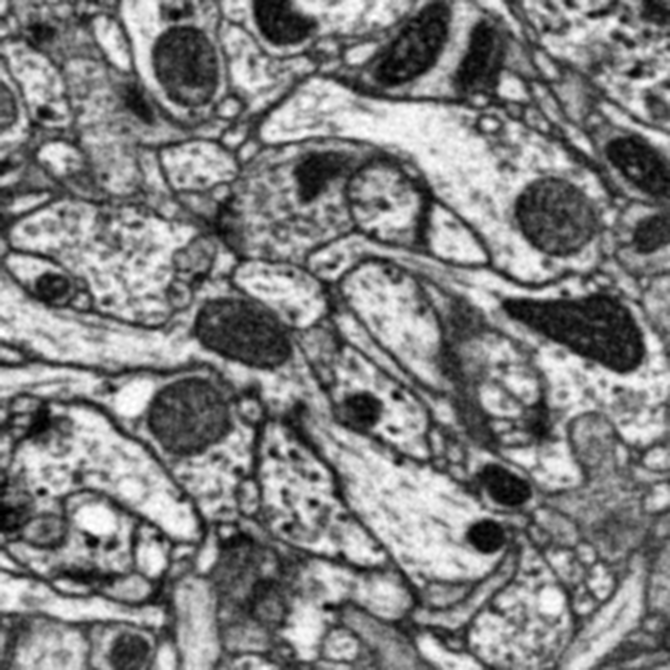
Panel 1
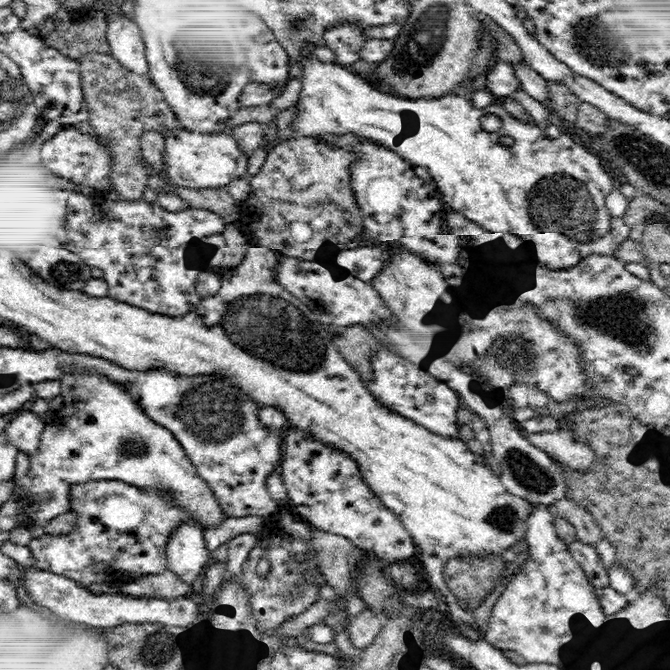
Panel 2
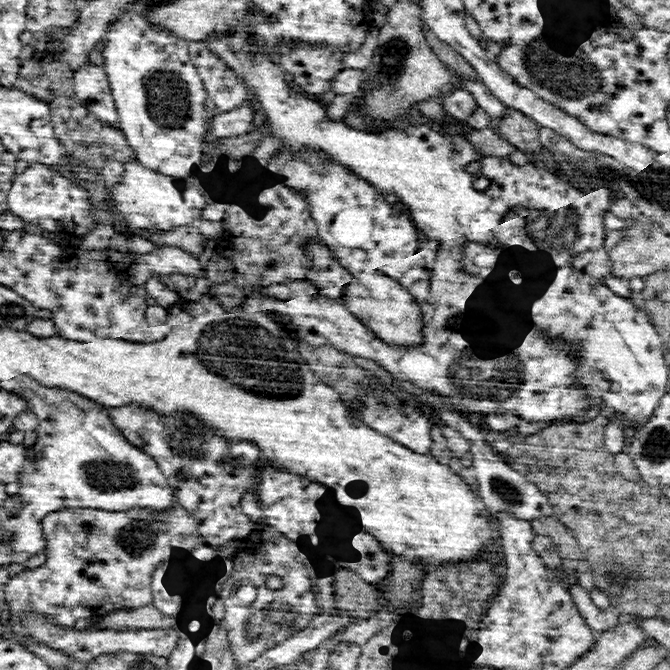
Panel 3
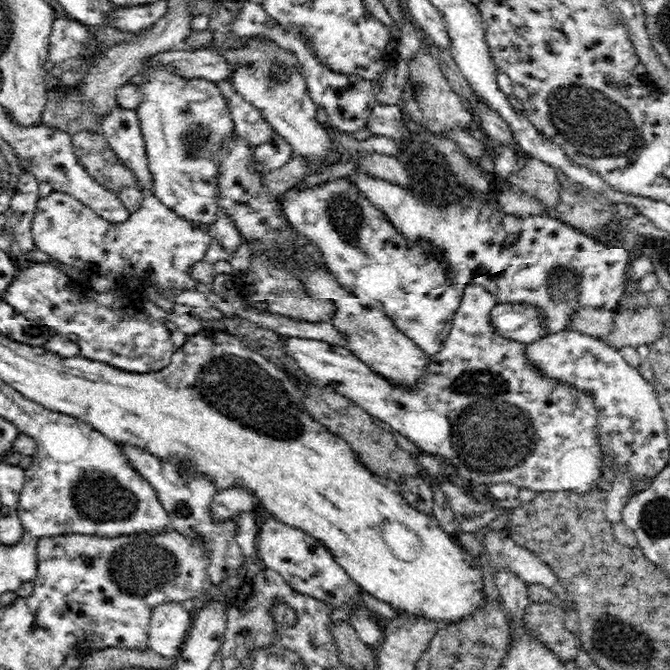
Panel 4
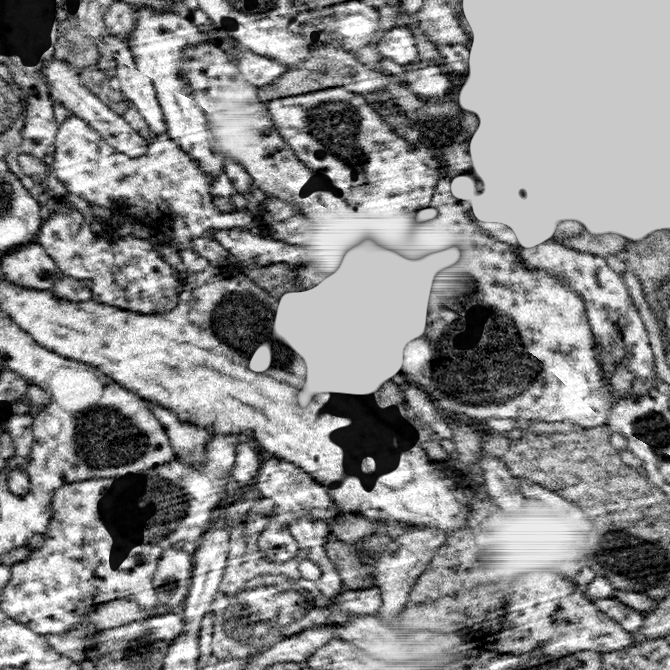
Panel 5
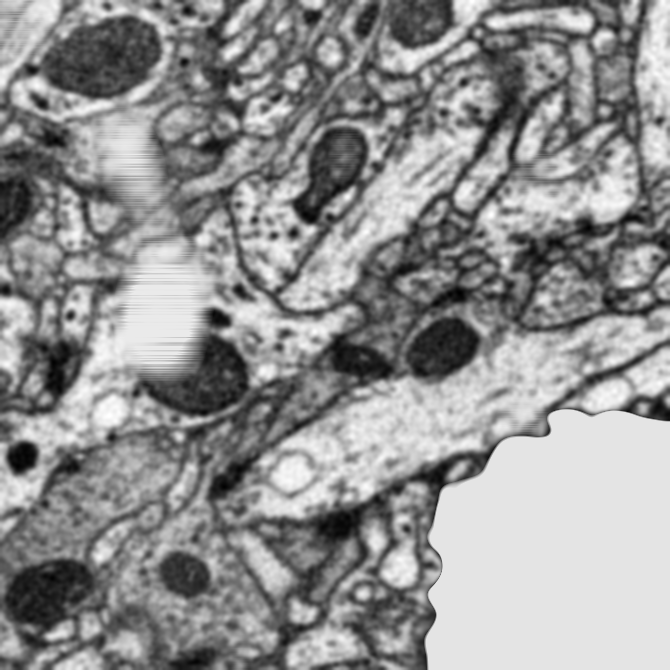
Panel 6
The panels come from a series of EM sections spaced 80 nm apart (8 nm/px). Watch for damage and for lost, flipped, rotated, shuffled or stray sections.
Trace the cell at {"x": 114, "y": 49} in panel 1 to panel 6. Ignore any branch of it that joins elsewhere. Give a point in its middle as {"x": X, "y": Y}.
{"x": 547, "y": 111}

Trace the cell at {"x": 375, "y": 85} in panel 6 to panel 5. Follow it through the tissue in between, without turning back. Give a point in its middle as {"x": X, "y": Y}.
{"x": 260, "y": 71}

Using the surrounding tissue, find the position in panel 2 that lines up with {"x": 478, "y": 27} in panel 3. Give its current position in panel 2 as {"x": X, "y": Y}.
{"x": 515, "y": 0}

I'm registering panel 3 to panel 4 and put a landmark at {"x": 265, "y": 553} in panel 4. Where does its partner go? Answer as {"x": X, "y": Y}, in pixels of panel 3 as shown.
{"x": 262, "y": 506}

